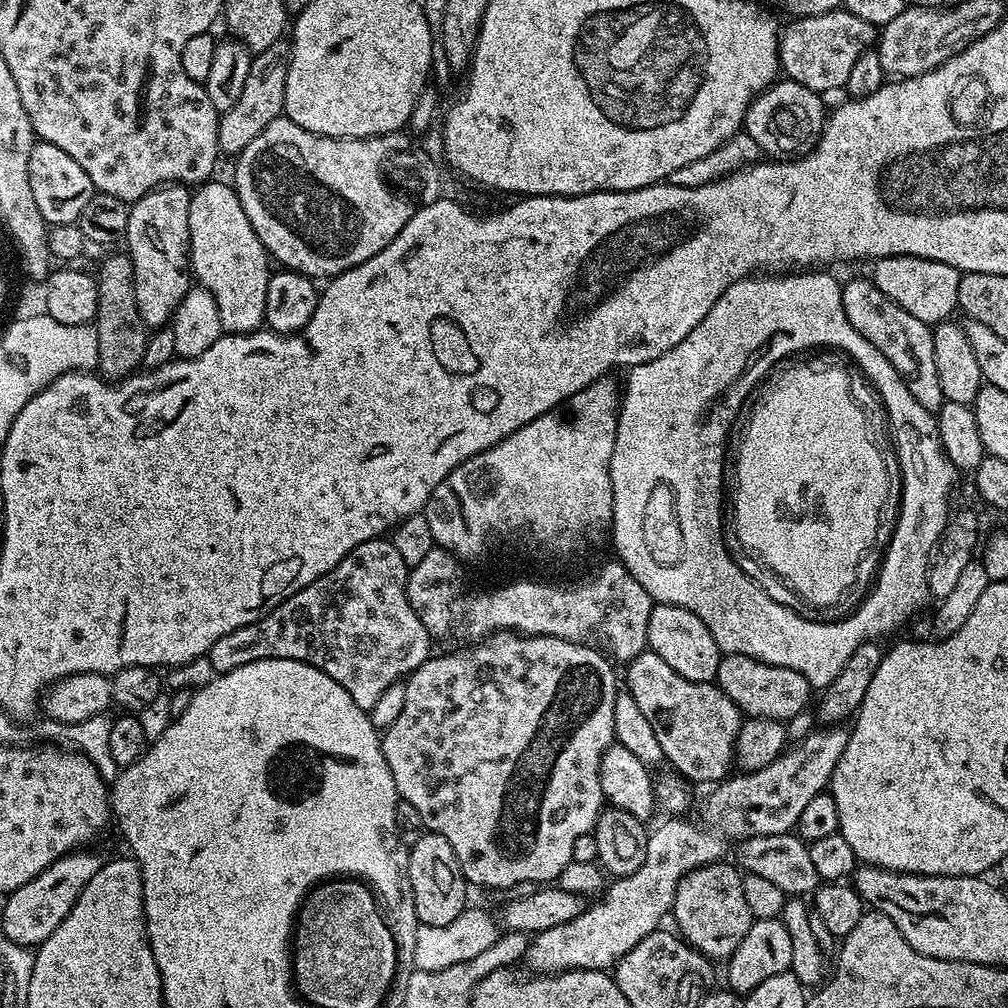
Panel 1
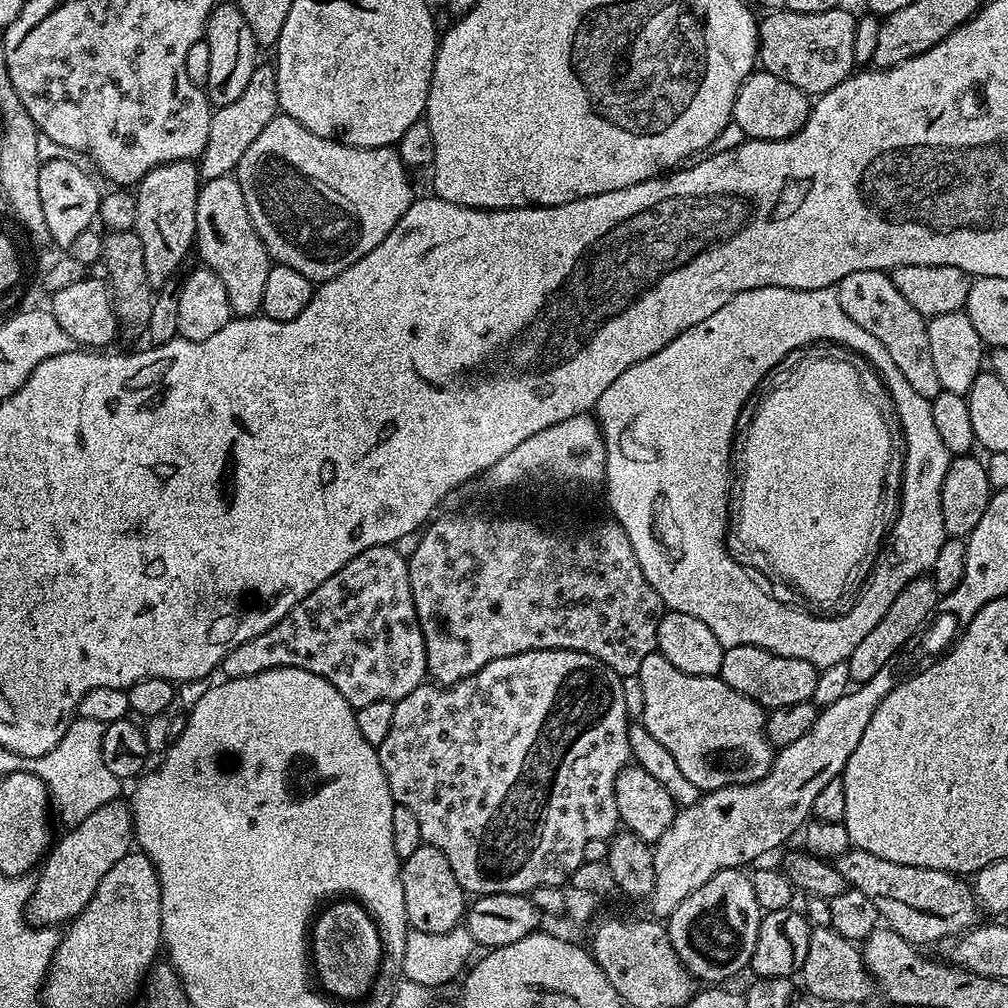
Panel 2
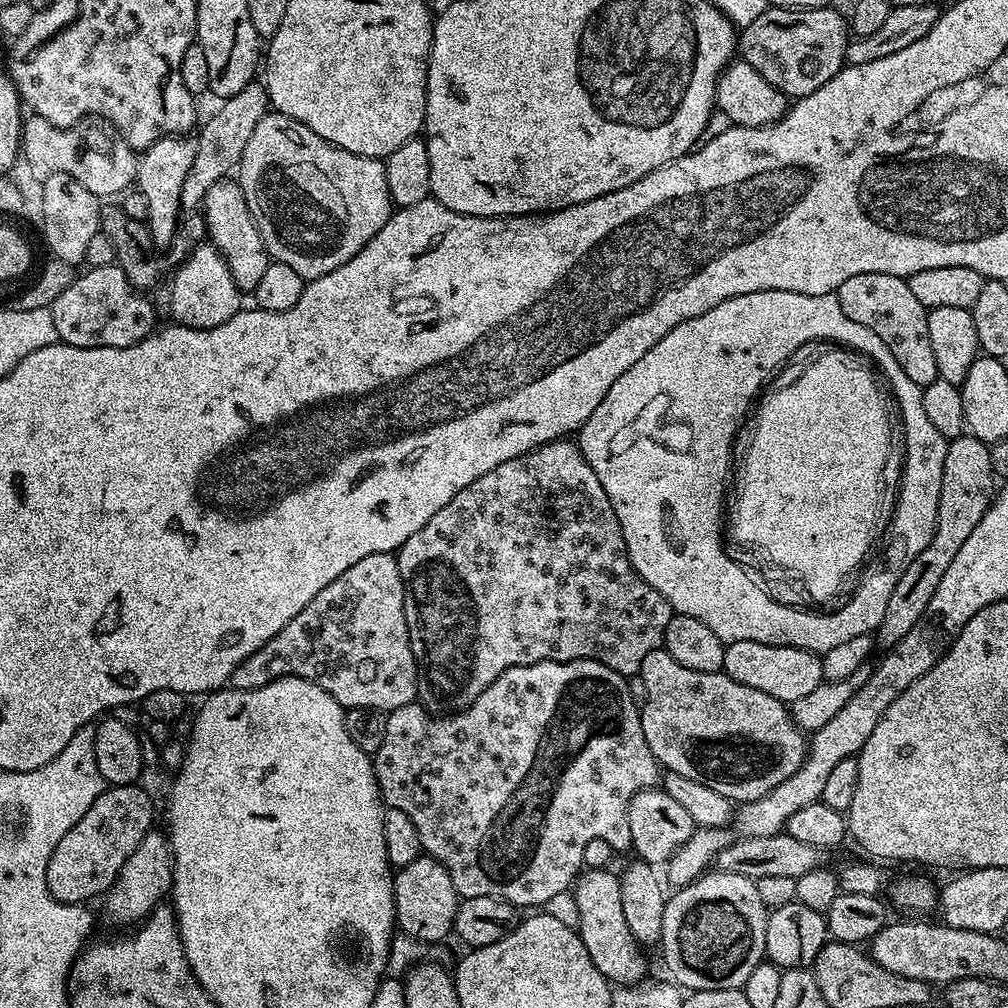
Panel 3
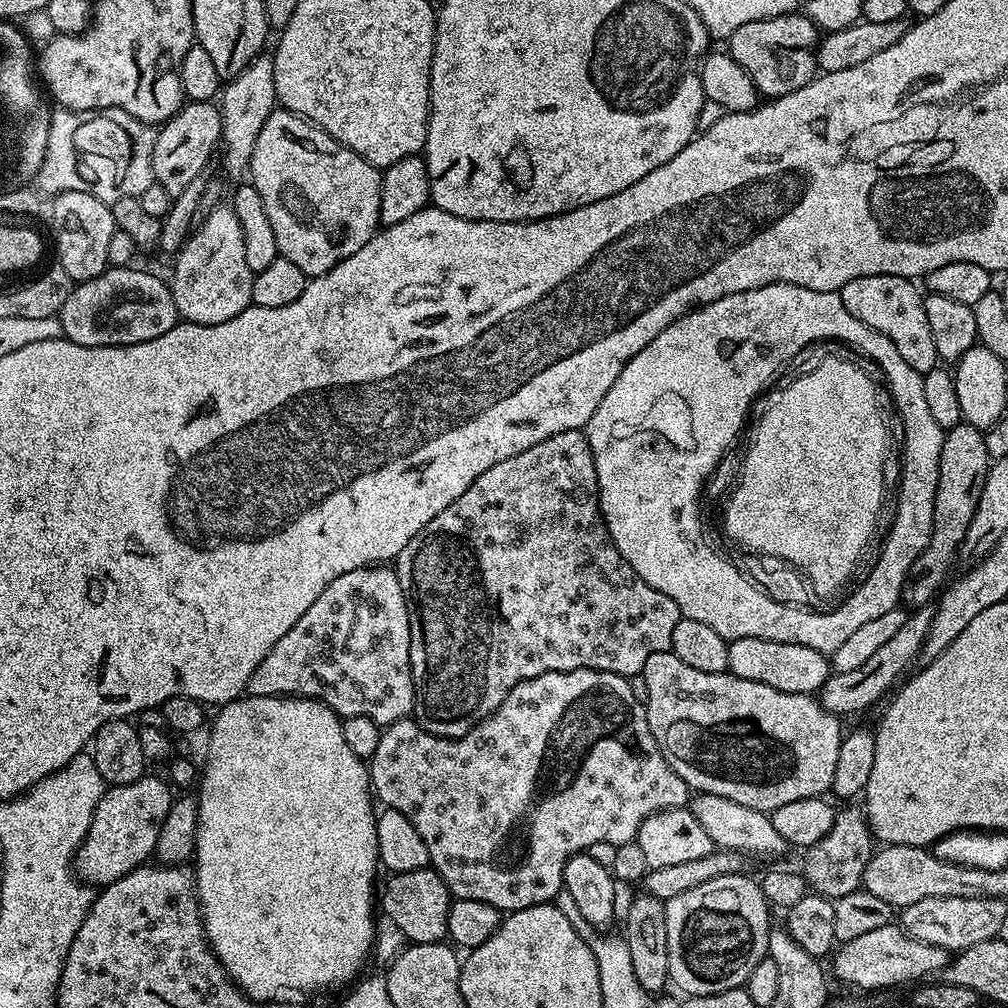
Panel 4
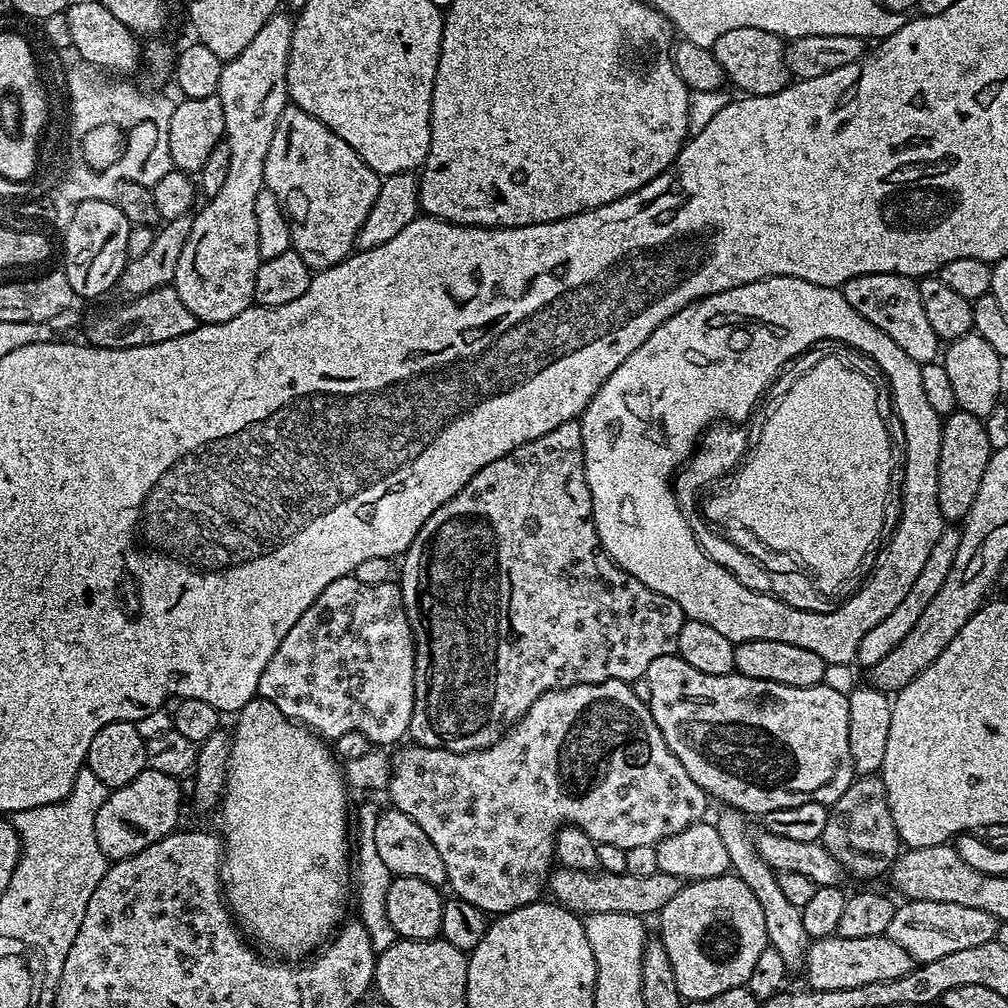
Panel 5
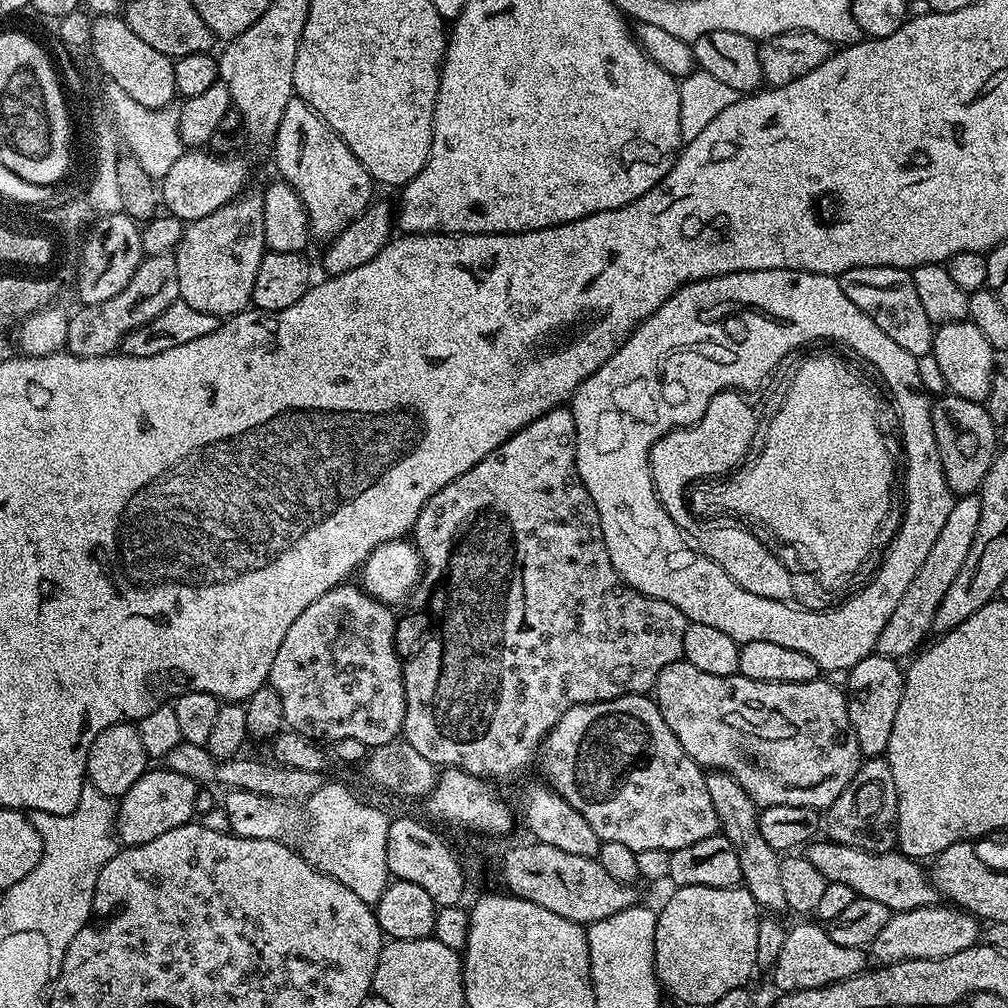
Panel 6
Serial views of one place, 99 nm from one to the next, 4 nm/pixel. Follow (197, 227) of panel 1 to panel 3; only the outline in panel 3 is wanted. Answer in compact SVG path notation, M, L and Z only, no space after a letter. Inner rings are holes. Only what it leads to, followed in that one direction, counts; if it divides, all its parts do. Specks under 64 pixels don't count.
M232 178L214 182L214 186L206 190L203 212L204 220L208 223L207 239L220 251L220 256L226 262L241 293L255 293L258 281L262 279L262 273L270 263L270 257L258 234L258 226L252 221L250 206L246 206L246 194L242 194L240 183Z

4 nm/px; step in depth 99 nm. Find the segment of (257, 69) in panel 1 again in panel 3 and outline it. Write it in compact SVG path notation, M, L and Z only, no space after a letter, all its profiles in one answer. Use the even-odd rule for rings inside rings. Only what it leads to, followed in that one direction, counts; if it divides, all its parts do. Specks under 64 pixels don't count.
M260 82L247 84L242 90L238 90L238 94L227 97L221 104L224 105L205 124L203 121L199 125L198 133L200 132L200 136L195 137L194 166L190 166L190 174L186 174L186 182L182 182L181 209L199 209L206 198L206 190L210 190L210 186L214 186L214 182L229 179L239 169L242 150L246 150L246 142L250 142L250 134L254 134L254 126L258 126L258 122L262 122L262 118L267 116L270 111L268 91L264 89L263 83Z

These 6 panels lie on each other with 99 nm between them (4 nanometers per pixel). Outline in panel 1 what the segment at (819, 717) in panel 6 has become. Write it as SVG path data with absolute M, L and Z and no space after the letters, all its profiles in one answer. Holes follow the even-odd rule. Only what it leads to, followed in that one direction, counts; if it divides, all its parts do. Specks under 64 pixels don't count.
M650 650L627 661L626 668L626 691L638 702L654 734L658 734L658 746L662 746L665 761L672 763L677 768L673 769L688 782L697 780L711 785L725 779L734 764L736 739L742 723L742 713L736 703L726 698L715 683L699 684L682 678L682 674L670 670L670 666Z

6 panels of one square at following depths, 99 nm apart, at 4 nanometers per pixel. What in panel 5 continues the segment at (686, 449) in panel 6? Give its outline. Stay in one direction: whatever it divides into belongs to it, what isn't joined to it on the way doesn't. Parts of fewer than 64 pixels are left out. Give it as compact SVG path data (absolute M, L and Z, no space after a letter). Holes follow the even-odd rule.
M717 422L711 425L708 431L700 437L695 452L684 461L682 467L675 473L674 491L676 501L680 503L680 512L684 515L686 526L692 532L692 536L700 545L701 550L714 562L718 562L718 566L722 566L722 570L734 574L734 578L738 578L738 582L742 582L742 586L746 586L746 590L771 593L770 574L766 574L763 566L754 558L750 558L750 554L741 552L738 546L734 546L719 531L713 530L708 521L704 519L701 509L698 507L698 500L696 504L696 492L702 491L707 484L722 479L724 475L727 477L729 474L735 473L749 448L750 436L748 440L748 432L744 426L736 422Z

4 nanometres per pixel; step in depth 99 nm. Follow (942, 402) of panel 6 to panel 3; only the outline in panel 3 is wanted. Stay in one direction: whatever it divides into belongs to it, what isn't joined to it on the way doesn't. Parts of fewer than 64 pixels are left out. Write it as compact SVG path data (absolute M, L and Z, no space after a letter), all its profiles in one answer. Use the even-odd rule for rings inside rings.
M970 434L956 436L948 441L946 462L942 462L942 490L938 494L938 518L936 529L922 554L906 566L902 578L898 578L898 586L894 586L894 594L890 594L890 602L886 605L886 618L882 618L879 628L874 633L874 640L881 649L895 649L896 643L918 623L925 619L930 598L934 598L934 590L938 590L938 582L942 582L942 574L946 574L946 566L954 562L958 549L970 538L974 526L982 522L982 514L986 514L998 480L990 466L990 447Z

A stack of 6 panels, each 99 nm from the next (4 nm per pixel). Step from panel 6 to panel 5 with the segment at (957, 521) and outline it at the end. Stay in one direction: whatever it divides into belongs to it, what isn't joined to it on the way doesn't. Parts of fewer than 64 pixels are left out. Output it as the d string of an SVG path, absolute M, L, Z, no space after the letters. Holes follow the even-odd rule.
M945 527L934 550L930 550L930 558L926 558L926 566L922 570L922 574L918 574L918 578L914 578L914 586L910 586L906 598L902 598L898 610L893 610L889 616L882 618L882 622L878 622L878 626L867 631L862 642L858 642L855 663L861 664L861 669L867 670L873 668L878 662L882 662L882 658L886 658L886 654L890 654L890 650L894 650L894 646L898 646L898 642L902 642L906 638L906 634L910 634L910 629L913 628L914 622L918 622L922 610L926 610L926 606L930 606L930 601L934 599L934 594L938 594L942 582L946 582L946 574L950 574L950 566L954 566L954 554L958 550L959 541L960 528Z

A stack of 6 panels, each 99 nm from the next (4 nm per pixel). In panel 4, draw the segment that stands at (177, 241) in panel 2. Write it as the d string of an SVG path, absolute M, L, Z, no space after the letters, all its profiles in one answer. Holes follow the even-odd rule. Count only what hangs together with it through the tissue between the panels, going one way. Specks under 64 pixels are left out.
M193 100L185 103L155 133L152 166L155 183L164 187L169 196L182 194L192 180L201 175L200 171L208 162L212 150L221 143L224 122L220 118L219 107L215 103Z

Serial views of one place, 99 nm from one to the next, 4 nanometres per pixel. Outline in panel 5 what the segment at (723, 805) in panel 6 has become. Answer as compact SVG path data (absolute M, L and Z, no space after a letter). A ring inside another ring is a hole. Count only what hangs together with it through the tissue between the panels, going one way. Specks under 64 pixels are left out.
M724 806L719 809L721 812L714 817L714 823L718 830L718 838L726 845L726 854L730 854L732 863L731 871L746 886L750 886L754 898L758 898L758 906L762 906L762 918L766 918L766 934L771 948L778 950L782 962L790 970L800 970L804 967L804 959L808 953L810 937L806 934L806 926L802 926L802 909L792 905L782 895L782 889L778 887L776 871L766 862L762 862L762 854L758 854L756 841L744 827L750 823L749 817L740 812L737 808Z

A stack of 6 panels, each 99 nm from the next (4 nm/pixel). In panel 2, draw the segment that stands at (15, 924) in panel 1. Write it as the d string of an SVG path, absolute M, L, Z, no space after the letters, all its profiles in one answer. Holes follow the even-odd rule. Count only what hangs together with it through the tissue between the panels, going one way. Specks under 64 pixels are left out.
M123 799L110 802L98 810L94 810L82 822L71 825L64 837L53 843L49 853L42 861L39 869L40 877L35 877L32 893L26 905L26 916L36 926L64 926L77 916L94 898L94 890L98 890L98 882L106 878L114 862L122 862L127 852L133 851L134 833L132 830L132 814L129 805Z

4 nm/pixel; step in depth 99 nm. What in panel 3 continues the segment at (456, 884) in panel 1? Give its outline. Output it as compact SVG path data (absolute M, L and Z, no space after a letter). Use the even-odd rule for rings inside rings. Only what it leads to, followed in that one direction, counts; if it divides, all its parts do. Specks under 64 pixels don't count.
M421 854L414 862L395 873L392 885L396 922L403 935L414 938L425 946L453 935L458 897L446 866L439 864L433 856Z

